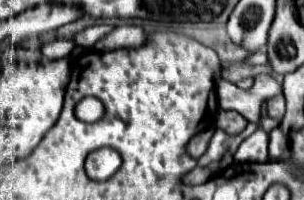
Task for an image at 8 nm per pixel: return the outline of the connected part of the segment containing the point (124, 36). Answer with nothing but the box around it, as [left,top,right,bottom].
[95,25,149,51]

